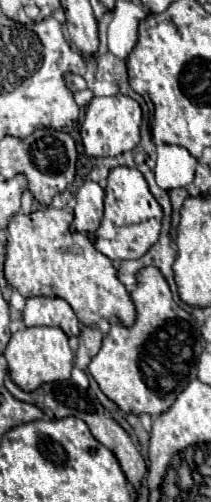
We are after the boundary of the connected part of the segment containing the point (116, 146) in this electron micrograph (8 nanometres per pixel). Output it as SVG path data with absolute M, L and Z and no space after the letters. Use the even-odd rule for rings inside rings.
M123 94L93 98L91 104L87 106L85 120L81 124L81 140L85 154L89 158L103 158L119 156L127 150L133 150L139 144L139 126L141 126L141 108L133 98Z

